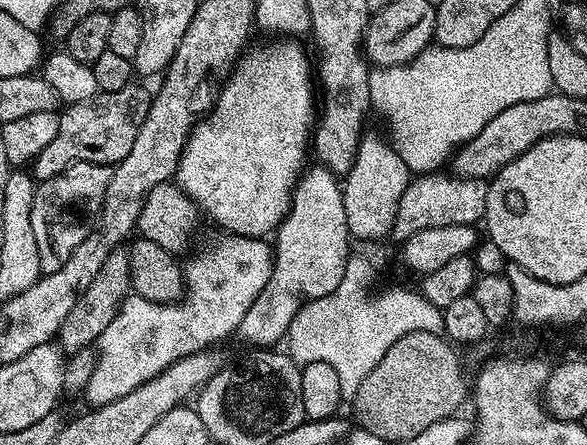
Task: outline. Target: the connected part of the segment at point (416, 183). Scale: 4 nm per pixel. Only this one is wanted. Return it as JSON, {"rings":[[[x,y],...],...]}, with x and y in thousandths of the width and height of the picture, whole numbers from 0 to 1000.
{"rings":[[[717,389],[692,409],[690,431],[676,463],[673,521],[678,539],[698,537],[714,515],[748,515],[755,506],[813,506],[825,494],[830,434],[825,402],[782,402],[767,391]]]}

